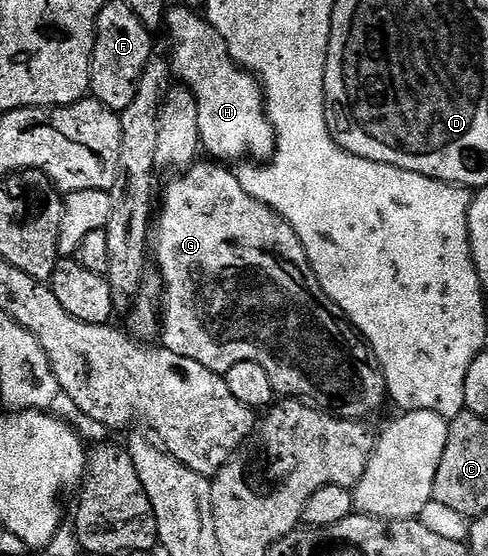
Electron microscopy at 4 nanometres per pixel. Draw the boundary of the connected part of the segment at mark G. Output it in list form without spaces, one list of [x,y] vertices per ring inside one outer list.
[[[199,160],[189,170],[181,171],[171,178],[174,179],[167,184],[166,195],[163,198],[161,195],[162,211],[159,214],[157,211],[156,225],[152,230],[152,258],[153,261],[154,258],[158,261],[156,270],[164,287],[164,293],[160,299],[161,345],[167,350],[176,352],[176,356],[188,356],[188,360],[196,360],[196,364],[204,364],[204,368],[223,376],[232,368],[236,368],[236,364],[245,362],[260,364],[260,368],[264,368],[264,372],[268,372],[268,378],[272,380],[275,395],[283,399],[309,400],[329,410],[331,414],[337,414],[340,418],[370,420],[370,417],[382,405],[387,405],[386,377],[382,374],[382,367],[378,364],[377,356],[363,341],[362,334],[350,323],[348,316],[326,295],[324,288],[318,283],[318,277],[300,244],[298,233],[275,210],[252,197],[240,184],[238,175],[233,169],[217,161]]]

